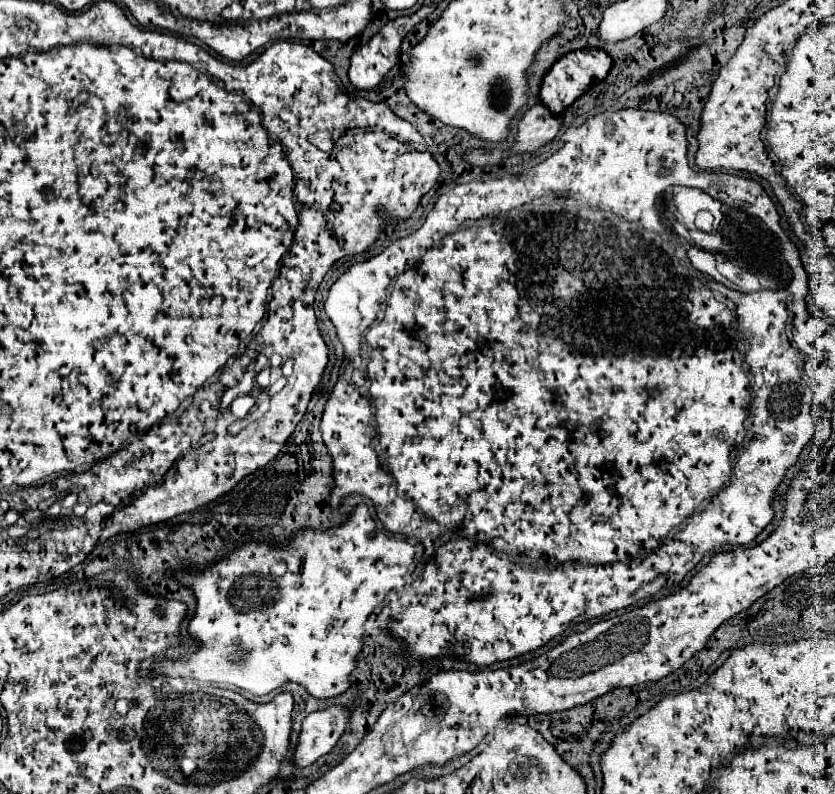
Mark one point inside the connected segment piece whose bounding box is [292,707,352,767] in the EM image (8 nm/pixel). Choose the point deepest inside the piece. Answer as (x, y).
(320, 731)

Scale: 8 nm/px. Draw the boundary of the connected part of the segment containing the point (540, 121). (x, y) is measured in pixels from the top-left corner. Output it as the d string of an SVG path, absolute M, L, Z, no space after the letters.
M544 103L534 105L518 123L518 135L516 143L512 145L510 153L524 153L524 151L536 151L544 143L552 141L556 133L562 127L564 117L554 115Z

